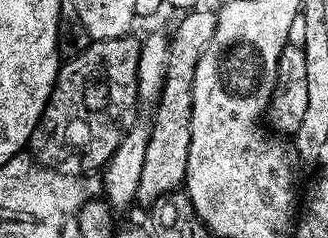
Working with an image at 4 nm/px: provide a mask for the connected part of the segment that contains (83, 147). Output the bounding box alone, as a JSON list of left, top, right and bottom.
[28,35,141,171]

